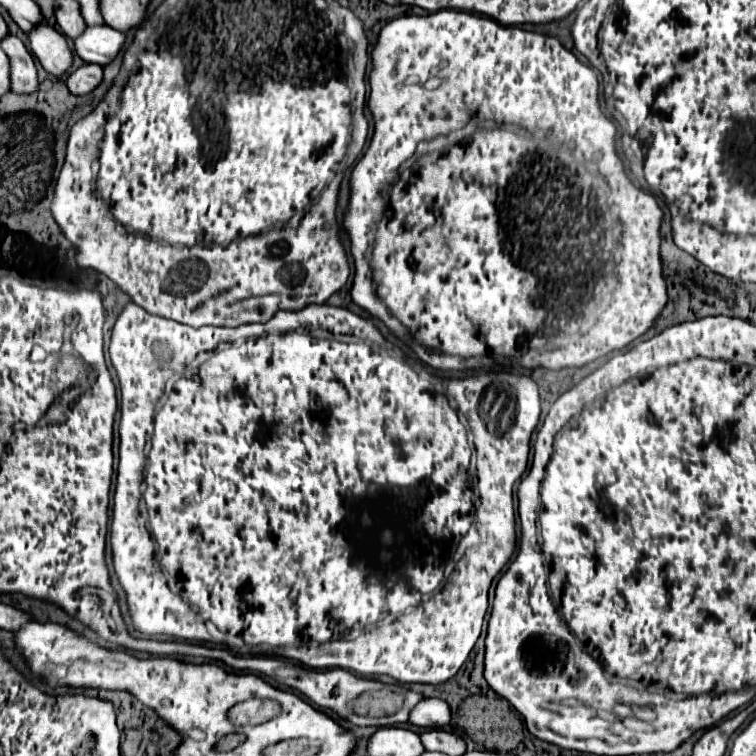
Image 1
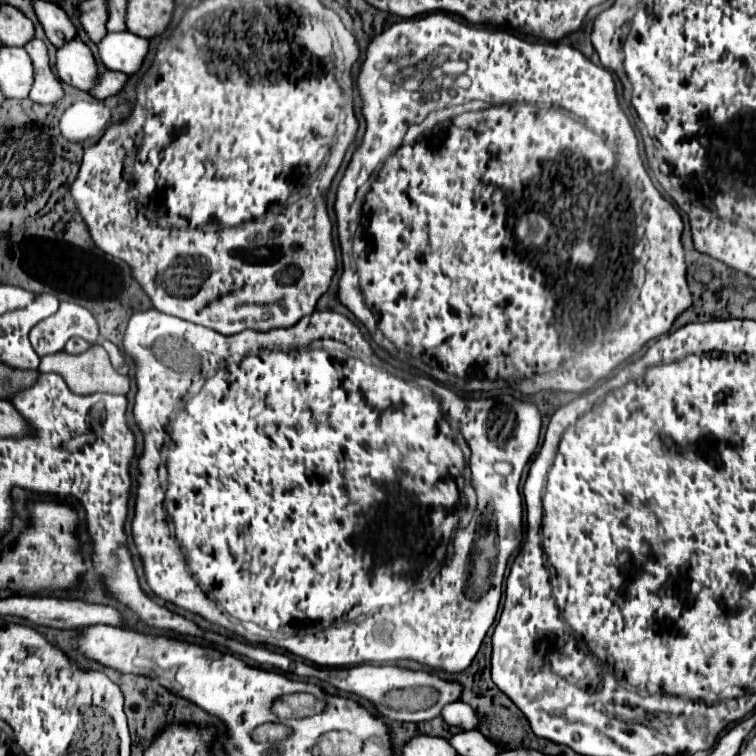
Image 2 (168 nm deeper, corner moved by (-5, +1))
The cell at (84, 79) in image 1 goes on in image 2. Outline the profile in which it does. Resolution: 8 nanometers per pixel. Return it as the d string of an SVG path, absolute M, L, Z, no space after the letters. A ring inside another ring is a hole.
M112 70L100 72L96 76L94 88L90 90L90 96L98 98L98 100L104 100L108 96L114 96L124 84L126 84L126 74L124 72L112 72Z

